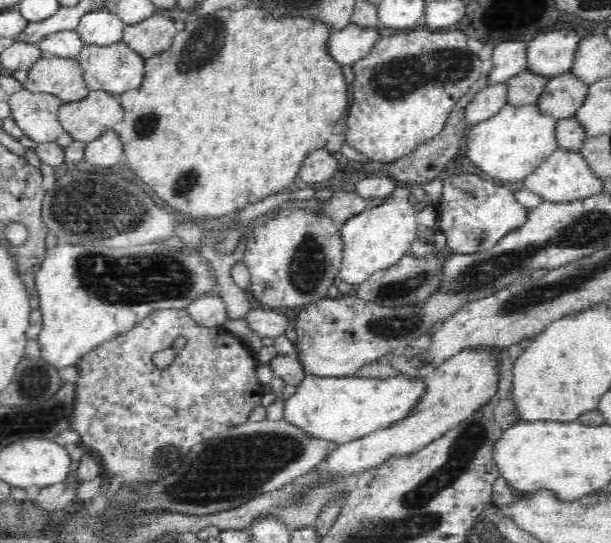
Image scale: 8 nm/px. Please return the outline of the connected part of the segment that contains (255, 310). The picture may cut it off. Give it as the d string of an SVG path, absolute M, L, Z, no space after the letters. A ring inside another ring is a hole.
M253 302L250 305L250 313L244 319L260 337L275 338L286 333L288 325L291 324L290 317L292 316L289 314L281 315L272 309L262 307L257 302Z

